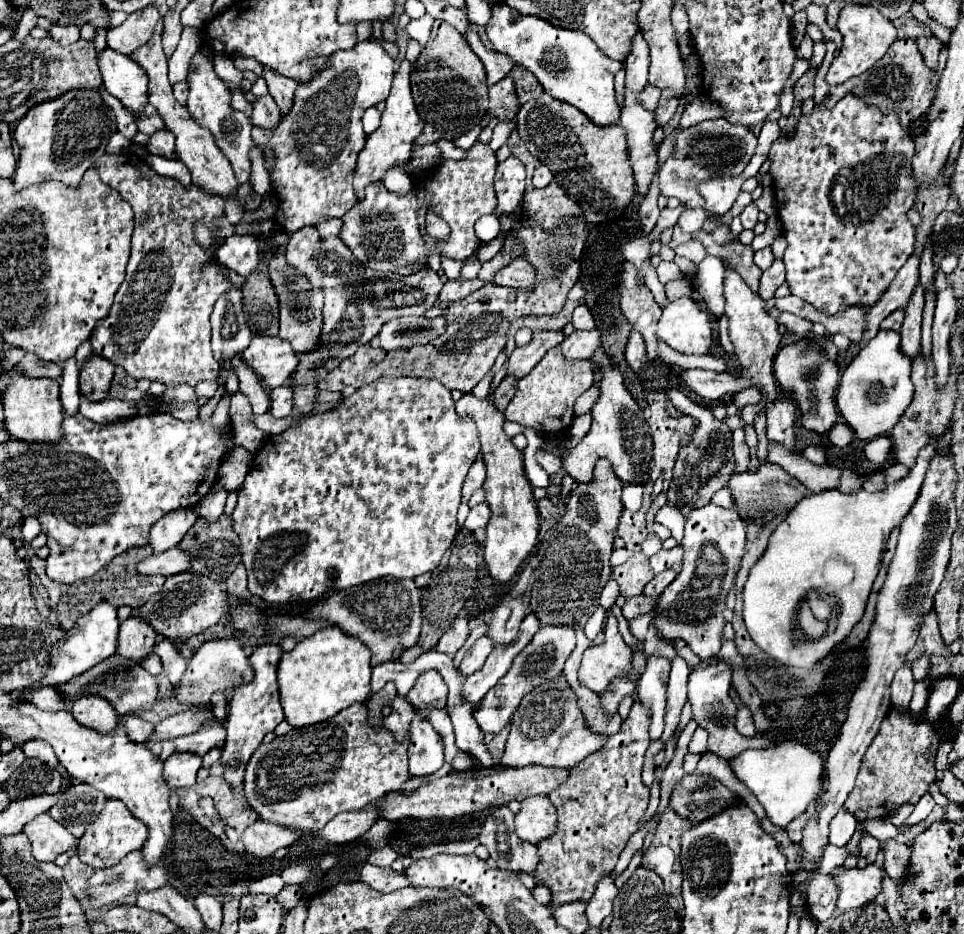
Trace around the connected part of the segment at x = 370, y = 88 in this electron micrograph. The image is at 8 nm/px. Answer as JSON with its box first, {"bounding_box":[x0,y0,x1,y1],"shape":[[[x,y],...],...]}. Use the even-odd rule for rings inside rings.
{"bounding_box":[253,39,395,235],"shape":[[[377,39],[361,41],[349,51],[337,51],[337,55],[333,55],[331,67],[325,69],[323,75],[317,75],[313,83],[305,83],[297,87],[293,111],[283,117],[277,129],[265,131],[259,127],[253,127],[253,139],[257,147],[261,149],[273,147],[275,151],[271,187],[273,191],[277,191],[281,199],[275,221],[283,227],[283,231],[287,231],[287,235],[293,235],[305,225],[315,225],[321,217],[343,217],[357,203],[351,181],[353,181],[353,167],[357,163],[357,155],[363,149],[367,139],[367,133],[363,131],[363,125],[361,125],[361,117],[369,107],[389,97],[393,73],[395,73],[395,61],[381,47],[381,43]]]}

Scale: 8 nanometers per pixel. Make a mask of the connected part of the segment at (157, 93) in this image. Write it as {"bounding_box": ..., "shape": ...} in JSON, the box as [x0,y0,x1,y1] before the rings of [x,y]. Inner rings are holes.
{"bounding_box":[133,21,239,199],"shape":[[[159,21],[155,25],[151,41],[133,53],[133,61],[137,61],[149,75],[149,103],[157,107],[167,129],[175,133],[177,157],[179,157],[179,161],[183,161],[189,167],[193,183],[197,187],[201,187],[203,191],[207,191],[209,195],[219,195],[223,199],[237,197],[239,183],[235,179],[233,169],[229,167],[229,161],[225,159],[225,155],[221,155],[219,147],[215,145],[213,135],[209,135],[209,129],[193,123],[193,119],[189,119],[189,111],[185,107],[181,107],[173,97],[173,89],[171,89],[169,79],[167,79],[167,57],[165,57],[163,47],[161,47],[161,33],[163,33],[163,21]]]}

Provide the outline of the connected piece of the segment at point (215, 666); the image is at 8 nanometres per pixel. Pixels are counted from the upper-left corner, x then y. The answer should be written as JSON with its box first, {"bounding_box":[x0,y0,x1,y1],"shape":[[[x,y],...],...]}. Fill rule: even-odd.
{"bounding_box":[173,639,253,707],"shape":[[[213,639],[203,643],[199,649],[195,649],[187,671],[179,679],[179,683],[173,687],[175,697],[179,703],[193,707],[205,707],[211,703],[211,697],[215,691],[233,691],[241,683],[249,683],[253,679],[253,667],[249,663],[249,653],[237,639]]]}

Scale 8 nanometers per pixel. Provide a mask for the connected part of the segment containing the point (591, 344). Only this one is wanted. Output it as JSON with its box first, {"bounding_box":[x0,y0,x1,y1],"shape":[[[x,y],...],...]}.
{"bounding_box":[559,331,603,359],"shape":[[[575,331],[573,335],[565,337],[559,345],[567,359],[591,359],[593,353],[601,347],[603,337],[601,331]]]}

